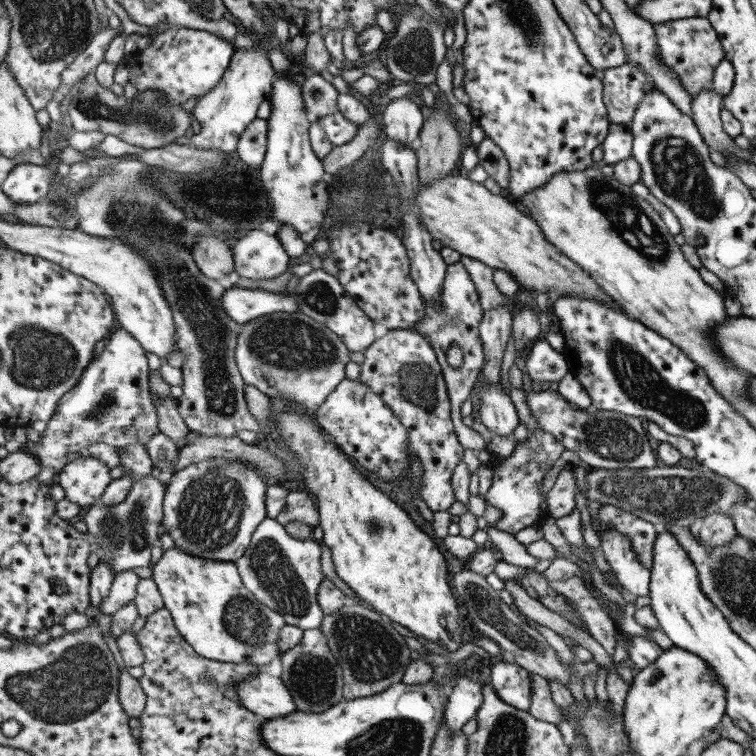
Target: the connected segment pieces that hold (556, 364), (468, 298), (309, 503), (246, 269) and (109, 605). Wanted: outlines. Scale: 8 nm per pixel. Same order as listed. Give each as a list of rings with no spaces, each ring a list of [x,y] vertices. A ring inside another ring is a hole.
[[[545,338],[536,340],[527,349],[526,371],[538,382],[561,382],[569,374],[571,364],[561,352],[557,352]]]
[[[461,261],[448,266],[445,284],[443,284],[441,308],[429,305],[427,302],[425,304],[427,306],[427,316],[425,316],[423,322],[419,322],[417,328],[413,329],[419,331],[421,335],[425,335],[435,349],[438,361],[442,365],[442,371],[453,406],[452,418],[455,430],[458,433],[463,448],[471,449],[475,453],[480,448],[483,448],[484,443],[482,441],[485,438],[463,422],[461,404],[463,404],[464,400],[471,399],[475,383],[477,383],[477,377],[479,377],[479,373],[482,372],[486,362],[486,355],[483,354],[483,342],[479,338],[479,325],[481,325],[483,317],[485,317],[486,310],[483,308],[475,281],[471,279],[471,273]],[[453,344],[458,346],[463,352],[463,360],[460,367],[451,366],[449,360],[447,360],[447,352],[449,352],[449,348]]]
[[[305,490],[292,492],[288,497],[287,505],[276,520],[283,526],[294,521],[309,524],[313,528],[320,527],[320,515],[316,498]]]
[[[255,229],[243,235],[232,248],[235,270],[252,279],[277,278],[291,258],[273,229]]]
[[[127,570],[125,572],[119,572],[116,574],[114,584],[111,588],[111,593],[103,599],[103,605],[101,605],[101,612],[96,614],[105,614],[105,616],[114,615],[119,609],[123,608],[123,605],[133,603],[135,597],[138,595],[139,576],[133,572],[133,570]]]

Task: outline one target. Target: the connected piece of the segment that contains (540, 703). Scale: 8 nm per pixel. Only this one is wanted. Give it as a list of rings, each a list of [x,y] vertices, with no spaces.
[[[531,672],[531,686],[533,689],[533,698],[528,710],[531,715],[539,720],[561,724],[563,722],[563,713],[560,706],[554,701],[550,681],[543,678],[541,674]]]

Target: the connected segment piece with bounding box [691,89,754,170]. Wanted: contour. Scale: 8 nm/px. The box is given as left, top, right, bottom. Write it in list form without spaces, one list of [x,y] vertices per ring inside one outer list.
[[[712,89],[711,90],[700,90],[691,102],[691,117],[694,124],[697,125],[699,132],[702,133],[702,138],[711,150],[719,152],[726,161],[726,169],[733,170],[730,168],[734,162],[738,160],[744,160],[744,162],[750,162],[750,155],[754,153],[751,149],[741,150],[738,146],[733,144],[733,139],[727,136],[723,132],[719,113],[723,109],[722,97],[718,96]]]

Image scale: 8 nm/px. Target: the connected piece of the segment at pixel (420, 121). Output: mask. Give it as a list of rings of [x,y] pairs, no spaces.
[[[397,98],[379,110],[386,136],[416,149],[425,124],[425,114],[411,98]]]

